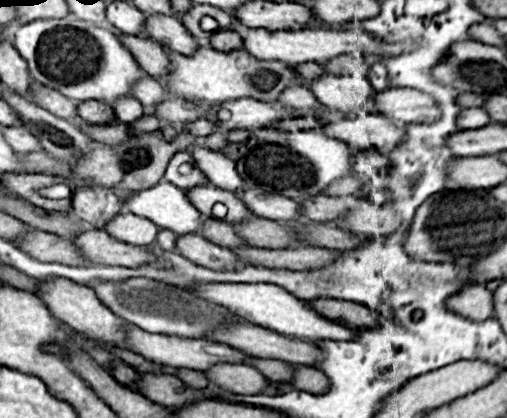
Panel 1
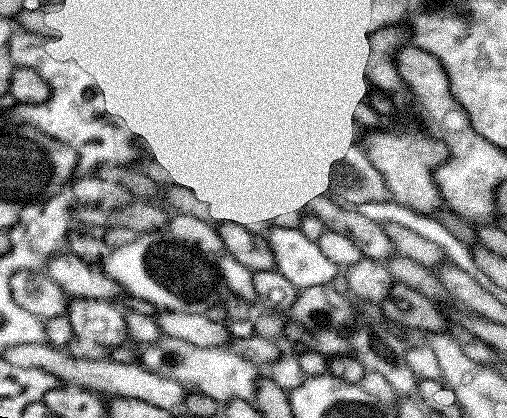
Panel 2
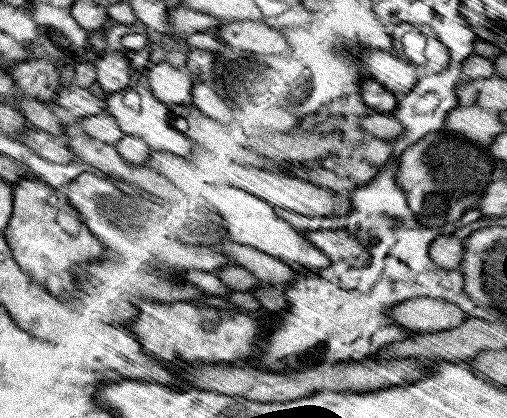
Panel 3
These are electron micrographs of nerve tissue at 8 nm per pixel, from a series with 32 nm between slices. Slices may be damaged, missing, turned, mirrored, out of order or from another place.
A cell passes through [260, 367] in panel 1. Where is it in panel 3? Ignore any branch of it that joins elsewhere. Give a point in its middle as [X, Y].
[235, 279]

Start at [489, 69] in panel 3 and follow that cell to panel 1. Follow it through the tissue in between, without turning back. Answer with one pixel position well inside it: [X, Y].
[466, 120]

